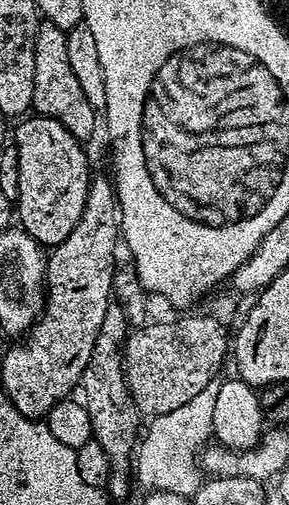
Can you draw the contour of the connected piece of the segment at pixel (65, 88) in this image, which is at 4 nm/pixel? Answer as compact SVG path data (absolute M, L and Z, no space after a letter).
M40 22L35 56L33 57L37 66L33 73L33 101L31 106L34 114L61 121L61 125L65 125L65 129L69 129L69 133L73 133L75 139L87 141L87 138L95 131L97 112L93 109L93 105L89 105L89 100L81 90L81 84L77 82L73 68L69 66L66 40L66 31L57 29L57 25L52 23Z

